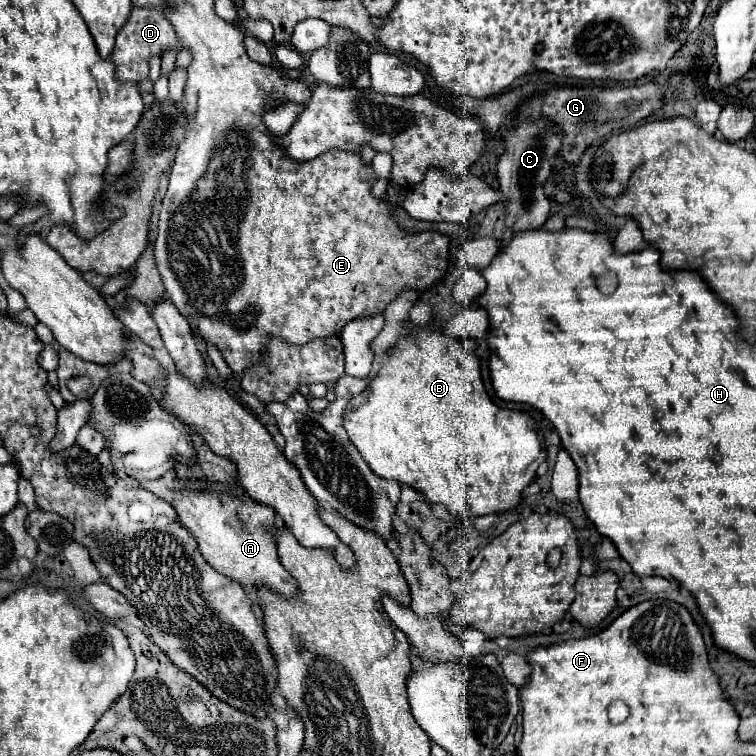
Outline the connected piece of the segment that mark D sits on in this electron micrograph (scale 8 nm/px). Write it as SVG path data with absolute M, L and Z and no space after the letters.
M134 7L128 23L120 29L118 37L116 37L116 47L112 51L112 61L114 61L114 71L116 71L116 79L118 81L128 81L128 83L140 83L148 77L150 71L150 59L152 57L162 57L166 51L180 51L182 43L176 37L176 31L170 23L170 19L166 17L166 13L162 13L162 9L150 9L150 7Z

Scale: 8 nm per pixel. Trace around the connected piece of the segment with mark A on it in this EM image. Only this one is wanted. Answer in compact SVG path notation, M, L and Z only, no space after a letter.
M176 493L172 505L180 517L180 523L196 537L204 559L216 567L222 575L232 577L240 585L248 585L254 591L260 587L270 589L282 597L294 597L298 585L292 575L282 567L276 553L276 519L274 511L256 501L244 503L240 497L226 493Z

